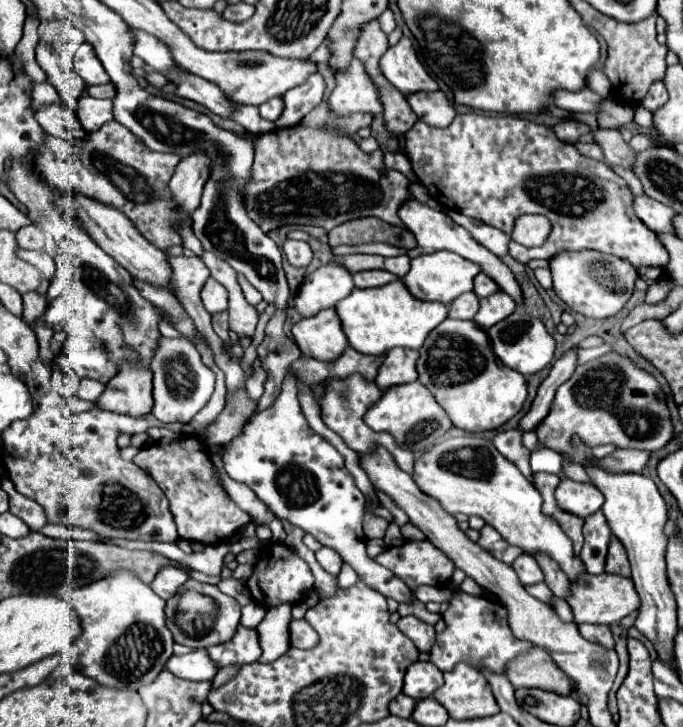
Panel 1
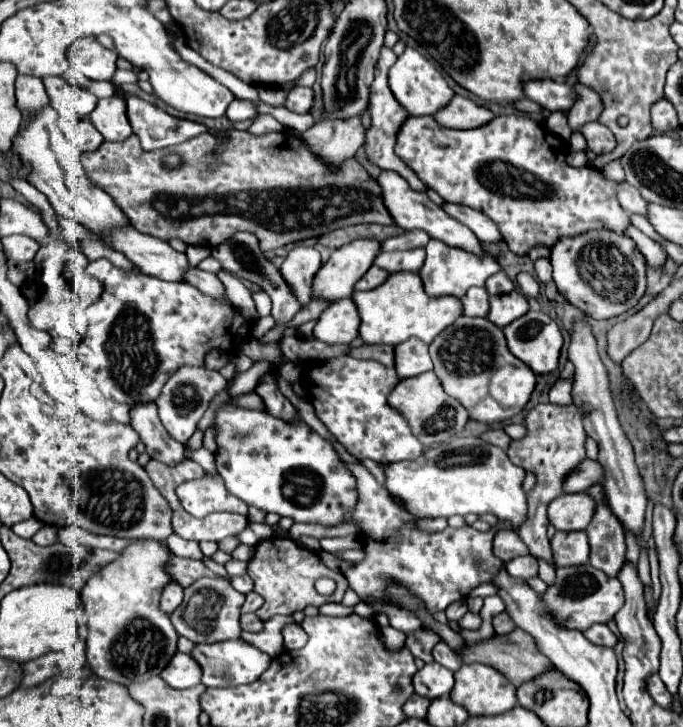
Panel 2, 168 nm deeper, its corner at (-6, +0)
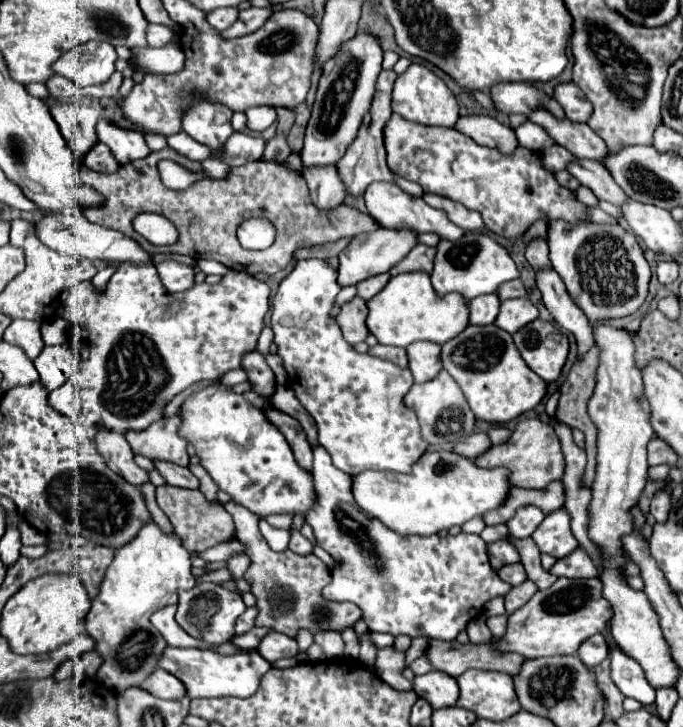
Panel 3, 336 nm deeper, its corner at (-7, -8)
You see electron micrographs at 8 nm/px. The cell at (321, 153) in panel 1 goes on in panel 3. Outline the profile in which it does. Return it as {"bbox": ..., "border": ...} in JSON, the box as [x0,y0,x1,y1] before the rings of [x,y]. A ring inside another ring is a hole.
{"bbox":[81,147,379,275],"border":[[[165,147],[163,151],[157,151],[157,153],[149,153],[149,157],[145,159],[131,161],[131,165],[119,165],[115,173],[95,173],[83,167],[81,181],[105,193],[105,207],[89,209],[83,215],[91,223],[105,225],[109,229],[117,229],[125,233],[127,237],[135,239],[151,255],[181,253],[193,259],[213,259],[223,263],[229,269],[243,271],[247,275],[257,275],[257,273],[273,275],[281,271],[293,259],[293,253],[301,247],[313,247],[319,243],[337,241],[341,237],[355,237],[359,233],[369,233],[379,229],[379,223],[371,215],[361,213],[345,203],[339,205],[335,213],[319,213],[319,209],[311,201],[305,179],[293,169],[285,167],[285,163],[271,163],[271,161],[259,159],[259,161],[245,163],[241,167],[231,167],[227,177],[221,177],[221,179],[203,177],[201,181],[193,183],[185,191],[171,191],[161,183],[157,175],[157,163],[161,159],[173,159],[175,163],[197,173],[203,171],[201,163],[175,153],[175,149],[171,147]],[[145,211],[167,217],[179,231],[179,239],[173,245],[161,245],[161,247],[153,243],[141,243],[143,237],[133,229],[133,219]],[[253,217],[267,219],[269,223],[273,223],[277,235],[275,235],[275,243],[269,249],[249,251],[241,247],[237,239],[237,227],[243,221]]]}

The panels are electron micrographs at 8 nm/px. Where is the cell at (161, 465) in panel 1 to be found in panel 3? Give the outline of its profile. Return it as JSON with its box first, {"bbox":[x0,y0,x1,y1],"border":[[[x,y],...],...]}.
{"bbox":[155,485,235,555],"border":[[[159,485],[155,491],[155,497],[157,497],[161,511],[173,523],[175,533],[181,537],[183,547],[191,555],[199,555],[205,549],[215,547],[219,543],[235,537],[235,523],[231,521],[231,515],[223,509],[221,503],[209,501],[199,489],[179,489],[173,485]]]}

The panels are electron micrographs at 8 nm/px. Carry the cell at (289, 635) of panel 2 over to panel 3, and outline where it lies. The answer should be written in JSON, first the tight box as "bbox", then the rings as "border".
{"bbox":[257,633,299,663],"border":[[[267,633],[263,637],[263,641],[259,643],[257,651],[261,653],[261,657],[265,657],[269,663],[277,661],[277,659],[285,659],[285,657],[295,657],[299,653],[297,641],[293,637],[287,637],[285,633]]]}

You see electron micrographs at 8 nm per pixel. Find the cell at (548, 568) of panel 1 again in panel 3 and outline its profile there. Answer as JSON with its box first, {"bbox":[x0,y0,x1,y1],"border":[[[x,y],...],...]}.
{"bbox":[477,419,565,489],"border":[[[539,419],[519,421],[507,443],[493,445],[481,457],[477,457],[479,467],[507,467],[511,471],[511,485],[523,489],[545,489],[551,481],[559,481],[565,473],[565,457],[561,451],[561,441],[549,423]]]}

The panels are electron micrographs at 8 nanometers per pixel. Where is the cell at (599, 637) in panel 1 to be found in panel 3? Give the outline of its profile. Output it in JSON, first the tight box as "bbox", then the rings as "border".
{"bbox":[577,633,609,669],"border":[[[597,633],[595,637],[589,637],[587,641],[583,641],[581,647],[579,647],[579,651],[577,651],[579,659],[581,659],[589,669],[593,669],[593,667],[599,665],[601,661],[605,661],[605,659],[607,659],[607,653],[609,653],[609,647],[607,647],[605,637],[603,637],[601,633]]]}

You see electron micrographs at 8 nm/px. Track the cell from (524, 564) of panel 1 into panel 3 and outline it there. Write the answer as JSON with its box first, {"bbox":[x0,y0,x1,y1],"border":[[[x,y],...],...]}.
{"bbox":[497,563,527,585],"border":[[[521,563],[505,565],[505,567],[501,567],[497,573],[499,573],[499,577],[501,577],[503,581],[507,581],[507,583],[511,583],[511,585],[521,585],[521,583],[527,579],[527,573],[525,573],[525,569],[523,569]]]}

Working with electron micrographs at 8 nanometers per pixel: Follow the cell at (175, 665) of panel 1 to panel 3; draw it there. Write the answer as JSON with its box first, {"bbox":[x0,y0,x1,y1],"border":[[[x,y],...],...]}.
{"bbox":[141,669,187,699],"border":[[[157,669],[147,681],[143,681],[141,687],[161,699],[179,699],[187,695],[187,689],[183,689],[183,683],[175,675],[167,673],[165,669]]]}

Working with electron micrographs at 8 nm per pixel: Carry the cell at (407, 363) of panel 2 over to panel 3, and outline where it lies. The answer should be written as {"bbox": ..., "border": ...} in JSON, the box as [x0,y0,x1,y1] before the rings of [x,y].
{"bbox":[407,341,441,383],"border":[[[417,341],[407,347],[409,369],[415,383],[425,383],[437,377],[437,373],[441,371],[439,355],[441,355],[441,345],[427,341]]]}

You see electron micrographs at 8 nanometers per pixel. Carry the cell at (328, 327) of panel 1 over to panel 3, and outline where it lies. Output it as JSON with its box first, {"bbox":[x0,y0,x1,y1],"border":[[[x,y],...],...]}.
{"bbox":[335,297,369,345],"border":[[[355,297],[353,301],[345,303],[339,311],[339,315],[335,317],[341,333],[343,333],[343,339],[349,343],[349,345],[355,345],[355,343],[361,343],[365,341],[365,337],[369,335],[367,331],[367,325],[365,325],[365,317],[367,317],[367,305],[363,299]]]}

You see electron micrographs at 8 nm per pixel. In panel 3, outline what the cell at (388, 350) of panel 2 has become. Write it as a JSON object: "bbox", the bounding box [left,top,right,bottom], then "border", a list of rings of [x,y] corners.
{"bbox":[369,345,407,367],"border":[[[375,345],[375,347],[369,349],[369,355],[385,359],[385,361],[391,361],[391,363],[395,363],[399,367],[407,367],[407,353],[405,353],[405,349],[399,349],[399,347]]]}

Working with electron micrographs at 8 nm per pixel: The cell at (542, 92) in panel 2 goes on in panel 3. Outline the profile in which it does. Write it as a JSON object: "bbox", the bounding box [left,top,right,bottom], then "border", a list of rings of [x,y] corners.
{"bbox":[491,83,547,115],"border":[[[499,83],[491,89],[491,99],[501,113],[531,115],[545,105],[547,95],[531,83]]]}

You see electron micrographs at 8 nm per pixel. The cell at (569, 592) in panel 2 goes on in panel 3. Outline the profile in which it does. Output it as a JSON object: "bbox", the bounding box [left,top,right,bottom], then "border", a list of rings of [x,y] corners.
{"bbox":[499,577,611,659],"border":[[[559,577],[555,585],[551,585],[549,589],[537,591],[521,609],[511,613],[507,633],[499,643],[499,651],[521,653],[527,659],[547,657],[547,655],[575,655],[579,645],[587,637],[601,633],[609,621],[611,621],[611,605],[607,605],[607,599],[603,597],[603,583],[599,577],[593,577],[593,579],[569,579],[569,577],[561,579]]]}

